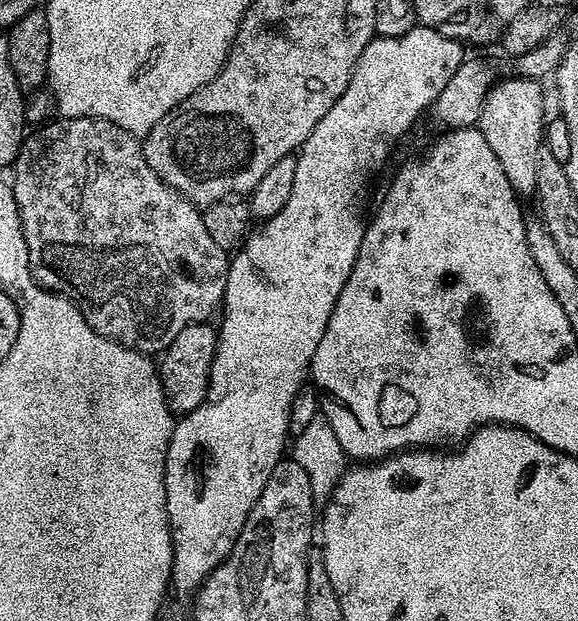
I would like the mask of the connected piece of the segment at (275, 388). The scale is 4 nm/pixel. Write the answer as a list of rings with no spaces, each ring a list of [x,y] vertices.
[[[415,25],[404,36],[381,35],[369,41],[366,49],[362,49],[362,57],[358,57],[358,65],[354,65],[346,93],[342,93],[342,97],[338,97],[338,101],[334,101],[334,109],[330,109],[330,113],[326,113],[326,117],[322,117],[322,121],[318,121],[318,125],[314,125],[308,140],[298,148],[296,168],[294,169],[294,190],[290,192],[290,201],[286,201],[286,205],[282,205],[282,209],[278,213],[274,213],[274,217],[263,220],[259,224],[260,231],[253,230],[245,238],[239,250],[231,256],[228,276],[226,277],[222,314],[219,316],[219,319],[221,318],[220,323],[218,322],[216,355],[212,359],[212,375],[208,379],[208,396],[202,401],[202,405],[198,405],[198,409],[189,411],[187,415],[181,415],[175,420],[170,445],[166,453],[164,484],[166,485],[166,513],[172,534],[171,586],[175,590],[176,587],[180,591],[189,591],[189,593],[200,590],[201,585],[208,580],[209,573],[228,556],[230,549],[234,549],[234,541],[238,541],[238,533],[242,533],[242,525],[246,525],[246,517],[250,517],[250,509],[254,509],[270,473],[274,473],[274,469],[280,464],[286,451],[286,444],[290,439],[288,430],[290,405],[309,378],[314,349],[318,349],[318,341],[322,341],[322,333],[326,333],[326,325],[330,321],[330,313],[334,313],[338,293],[342,293],[342,285],[346,285],[346,277],[350,277],[350,273],[354,269],[354,261],[358,257],[358,249],[362,245],[366,226],[364,198],[368,195],[368,186],[371,185],[372,178],[383,169],[384,162],[387,161],[388,154],[392,151],[392,146],[411,129],[412,122],[423,111],[425,113],[431,108],[435,99],[442,93],[442,89],[445,89],[450,77],[453,77],[455,70],[466,58],[466,52],[463,50],[465,48],[459,39],[451,39],[442,32],[435,31],[433,27],[423,25]]]

